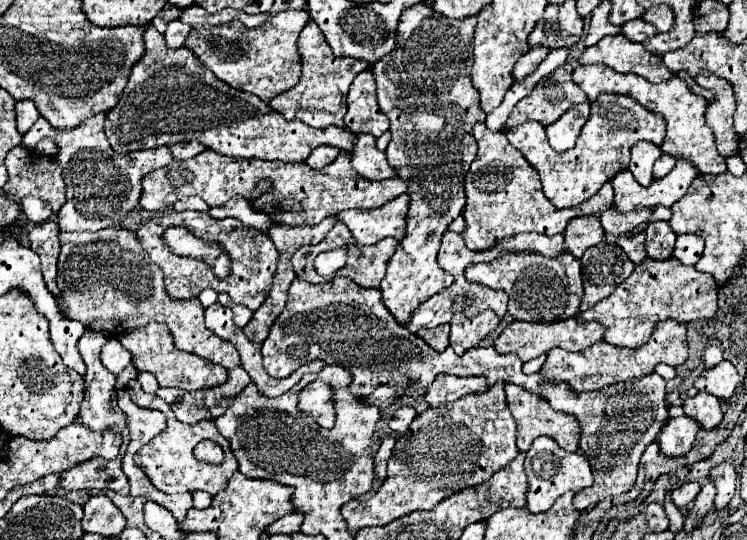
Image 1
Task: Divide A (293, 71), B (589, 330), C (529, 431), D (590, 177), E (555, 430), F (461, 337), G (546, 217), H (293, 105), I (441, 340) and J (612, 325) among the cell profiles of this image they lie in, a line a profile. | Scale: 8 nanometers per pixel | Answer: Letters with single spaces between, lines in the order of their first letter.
A
B
C E
D
F
G
H
I
J

